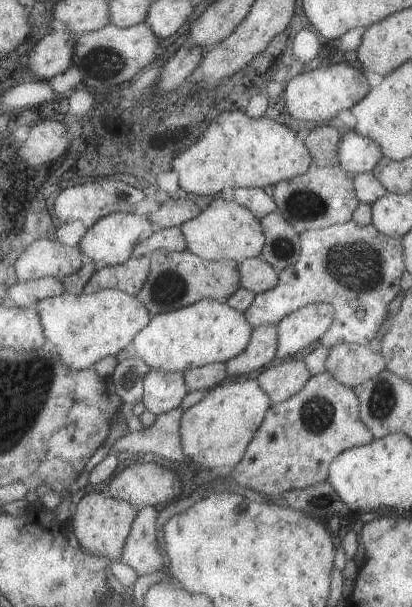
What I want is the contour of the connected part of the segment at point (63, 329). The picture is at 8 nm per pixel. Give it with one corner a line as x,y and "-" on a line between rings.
105,289
98,293
86,293
85,295
67,292
58,297
49,297
39,301
36,308
42,315
50,344
55,345
55,348
63,354
62,357
67,366
77,370
87,369
105,357
117,355
127,346
135,344
136,338
155,317
142,299
119,289

